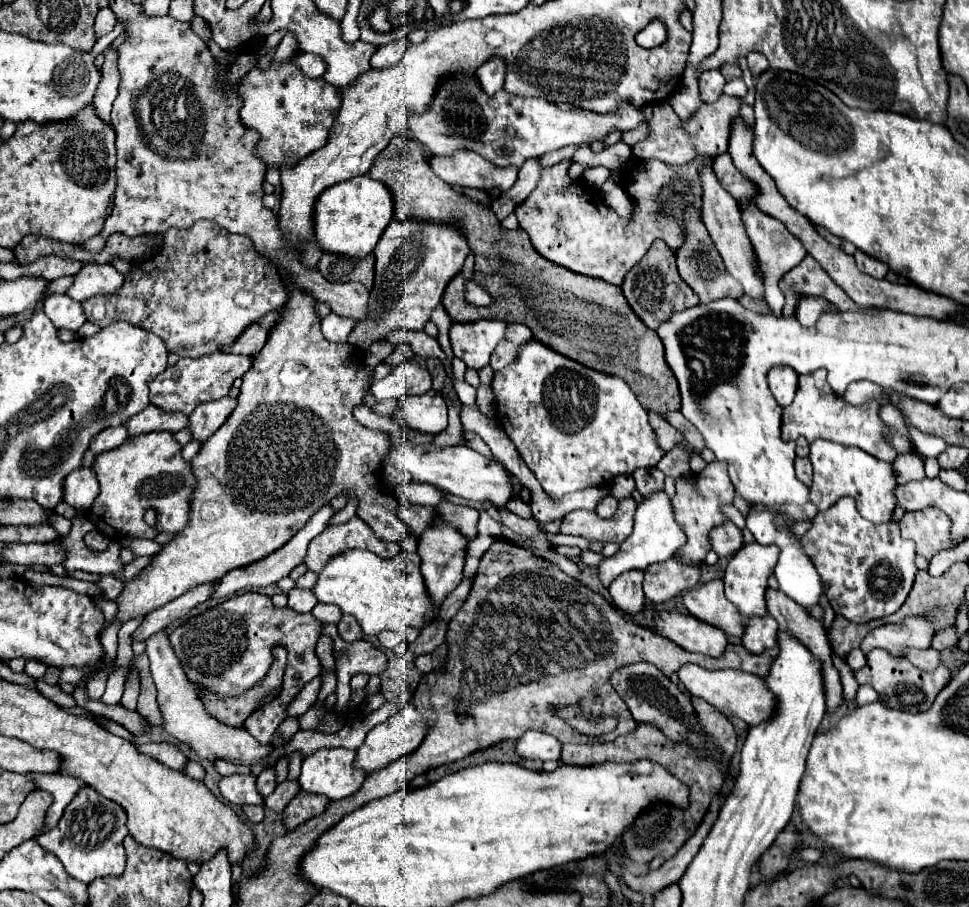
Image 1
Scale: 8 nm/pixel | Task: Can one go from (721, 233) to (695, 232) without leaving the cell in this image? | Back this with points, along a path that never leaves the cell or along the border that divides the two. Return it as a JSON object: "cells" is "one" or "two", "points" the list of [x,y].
{"cells":"two","points":[[701,210],[702,221],[703,224],[705,224],[705,226],[707,227],[707,230],[709,231],[711,245],[715,245],[715,248],[718,251]]}

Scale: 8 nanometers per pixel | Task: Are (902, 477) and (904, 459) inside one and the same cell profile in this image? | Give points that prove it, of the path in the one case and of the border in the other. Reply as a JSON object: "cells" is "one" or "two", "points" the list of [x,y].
{"cells":"one","points":[[905,469]]}

